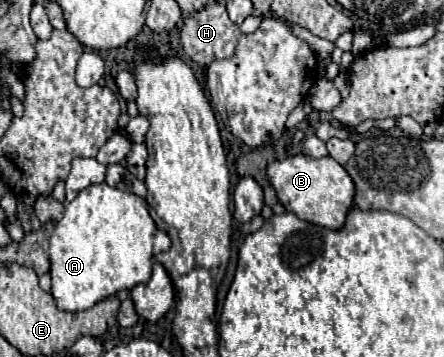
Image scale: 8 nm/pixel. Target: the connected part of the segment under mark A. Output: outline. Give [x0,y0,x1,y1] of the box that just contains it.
[50,182,170,310]

